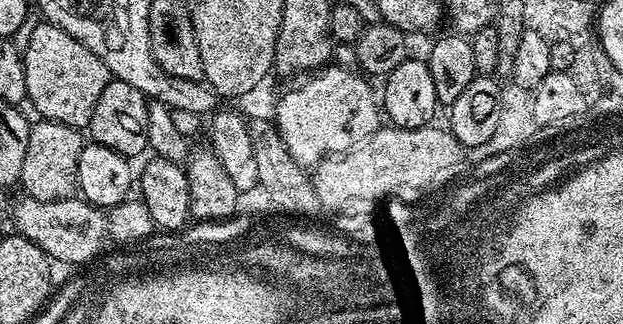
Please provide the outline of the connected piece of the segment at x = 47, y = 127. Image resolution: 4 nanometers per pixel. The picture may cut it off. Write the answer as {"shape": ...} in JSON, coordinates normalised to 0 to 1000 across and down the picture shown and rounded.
{"shape":[[[63,367],[50,380],[45,463],[39,472],[34,590],[64,623],[114,614],[125,593],[125,515],[135,454],[132,420],[133,410],[127,398],[111,395],[96,377]]]}

